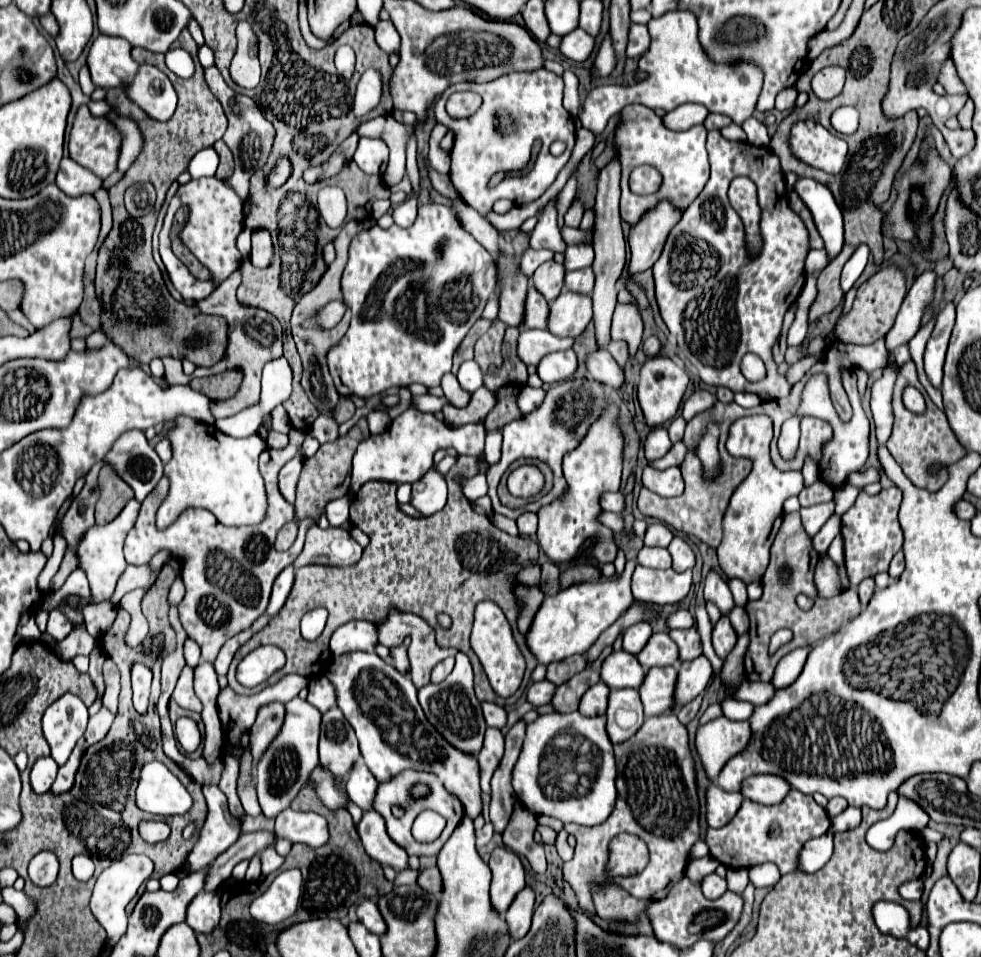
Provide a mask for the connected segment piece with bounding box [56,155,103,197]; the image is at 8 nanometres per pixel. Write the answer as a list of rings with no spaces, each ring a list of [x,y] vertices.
[[[64,155],[62,163],[56,175],[56,185],[66,193],[66,195],[84,195],[84,193],[96,193],[102,187],[103,180],[88,173],[88,169],[80,167],[76,161],[72,161],[68,155]]]

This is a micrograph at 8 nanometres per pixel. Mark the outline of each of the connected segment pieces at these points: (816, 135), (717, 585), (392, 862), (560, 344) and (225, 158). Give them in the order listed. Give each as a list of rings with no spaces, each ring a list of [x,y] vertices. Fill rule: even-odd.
[[[816,121],[796,123],[790,133],[790,145],[798,159],[828,173],[838,173],[846,165],[848,145],[844,139],[836,137]]]
[[[710,571],[710,575],[706,577],[706,583],[704,583],[704,599],[714,603],[722,615],[728,615],[730,609],[736,605],[734,599],[732,599],[732,593],[726,585],[726,579],[720,577],[718,573]]]
[[[374,809],[366,811],[356,829],[366,853],[372,859],[376,859],[380,865],[392,867],[394,871],[408,869],[408,853],[388,837],[384,817],[380,817],[380,813],[376,813]]]
[[[522,329],[518,337],[518,355],[526,365],[538,365],[540,357],[554,351],[572,349],[572,345],[574,339],[556,337],[546,329]]]
[[[218,141],[218,143],[214,145],[214,149],[216,149],[216,151],[218,151],[218,155],[220,155],[220,165],[218,165],[216,177],[218,177],[218,179],[224,179],[224,177],[232,175],[232,171],[234,171],[232,153],[230,153],[230,149],[228,149],[228,147],[226,147],[222,141]]]

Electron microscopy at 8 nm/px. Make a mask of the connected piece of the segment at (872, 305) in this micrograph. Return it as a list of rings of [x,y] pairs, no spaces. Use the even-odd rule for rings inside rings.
[[[898,265],[882,267],[876,275],[872,275],[866,283],[862,283],[858,287],[852,311],[836,325],[836,337],[842,343],[854,343],[854,345],[870,345],[870,343],[886,337],[896,321],[896,315],[906,297],[906,291],[908,289],[906,289],[904,269]]]

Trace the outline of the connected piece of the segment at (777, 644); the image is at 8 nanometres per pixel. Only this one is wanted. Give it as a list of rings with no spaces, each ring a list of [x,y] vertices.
[[[782,629],[782,631],[776,631],[772,635],[772,641],[770,641],[770,653],[776,653],[782,645],[786,645],[788,641],[792,641],[792,631],[788,629]]]

